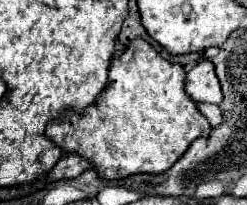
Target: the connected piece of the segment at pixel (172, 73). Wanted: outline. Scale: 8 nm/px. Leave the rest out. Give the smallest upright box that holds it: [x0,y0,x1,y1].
[45,38,211,180]

